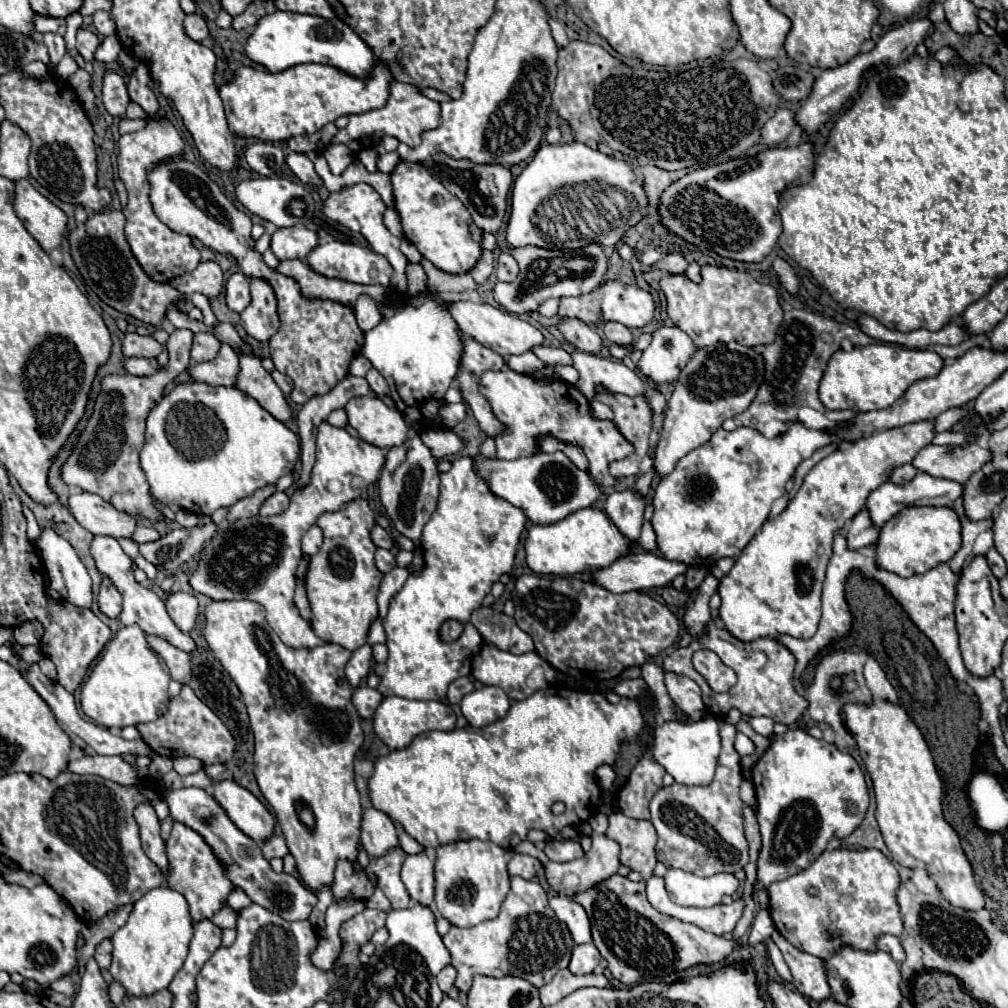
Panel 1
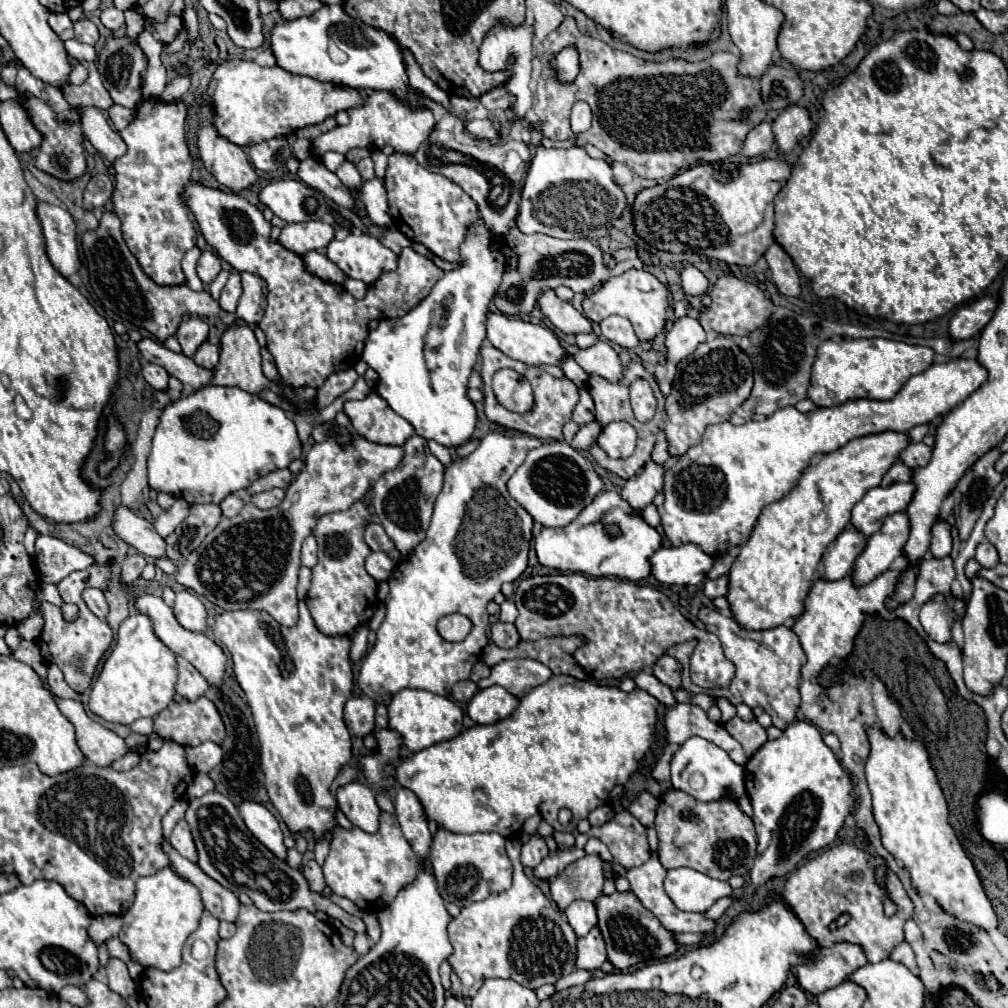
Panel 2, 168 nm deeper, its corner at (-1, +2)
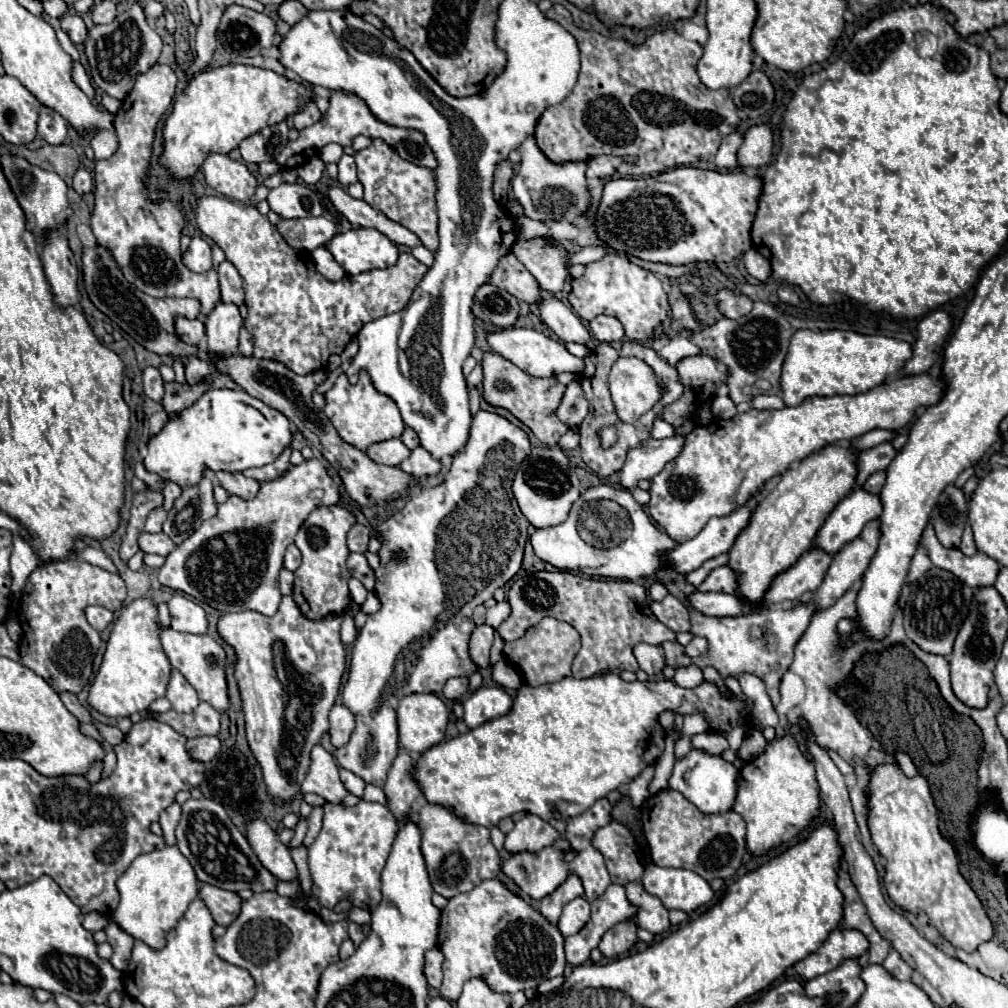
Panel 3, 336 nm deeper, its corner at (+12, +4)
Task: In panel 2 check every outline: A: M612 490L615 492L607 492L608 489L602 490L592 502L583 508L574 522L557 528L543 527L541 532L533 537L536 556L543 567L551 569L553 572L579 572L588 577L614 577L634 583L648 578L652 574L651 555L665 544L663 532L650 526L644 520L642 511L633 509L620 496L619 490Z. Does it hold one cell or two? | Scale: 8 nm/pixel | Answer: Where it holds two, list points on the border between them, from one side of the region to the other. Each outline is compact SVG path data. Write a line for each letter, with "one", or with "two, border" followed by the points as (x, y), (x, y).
A: one

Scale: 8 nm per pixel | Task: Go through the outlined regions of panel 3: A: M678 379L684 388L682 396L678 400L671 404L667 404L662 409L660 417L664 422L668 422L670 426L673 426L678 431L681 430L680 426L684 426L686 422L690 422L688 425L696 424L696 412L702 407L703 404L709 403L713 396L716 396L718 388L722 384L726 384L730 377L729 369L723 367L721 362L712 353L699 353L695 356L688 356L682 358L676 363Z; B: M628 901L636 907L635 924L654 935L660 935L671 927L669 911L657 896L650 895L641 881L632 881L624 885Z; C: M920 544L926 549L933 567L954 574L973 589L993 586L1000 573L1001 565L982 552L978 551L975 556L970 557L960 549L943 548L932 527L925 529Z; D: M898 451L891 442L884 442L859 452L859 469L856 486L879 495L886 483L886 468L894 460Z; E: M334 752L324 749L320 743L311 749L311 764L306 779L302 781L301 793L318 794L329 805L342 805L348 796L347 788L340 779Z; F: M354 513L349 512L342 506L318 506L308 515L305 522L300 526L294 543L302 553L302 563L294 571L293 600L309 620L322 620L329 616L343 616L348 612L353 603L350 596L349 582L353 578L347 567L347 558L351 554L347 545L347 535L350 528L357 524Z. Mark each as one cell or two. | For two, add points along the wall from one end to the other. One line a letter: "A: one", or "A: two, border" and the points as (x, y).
A: one
B: one
C: one
D: two, border (884, 471), (875, 471), (862, 486)
E: one
F: one

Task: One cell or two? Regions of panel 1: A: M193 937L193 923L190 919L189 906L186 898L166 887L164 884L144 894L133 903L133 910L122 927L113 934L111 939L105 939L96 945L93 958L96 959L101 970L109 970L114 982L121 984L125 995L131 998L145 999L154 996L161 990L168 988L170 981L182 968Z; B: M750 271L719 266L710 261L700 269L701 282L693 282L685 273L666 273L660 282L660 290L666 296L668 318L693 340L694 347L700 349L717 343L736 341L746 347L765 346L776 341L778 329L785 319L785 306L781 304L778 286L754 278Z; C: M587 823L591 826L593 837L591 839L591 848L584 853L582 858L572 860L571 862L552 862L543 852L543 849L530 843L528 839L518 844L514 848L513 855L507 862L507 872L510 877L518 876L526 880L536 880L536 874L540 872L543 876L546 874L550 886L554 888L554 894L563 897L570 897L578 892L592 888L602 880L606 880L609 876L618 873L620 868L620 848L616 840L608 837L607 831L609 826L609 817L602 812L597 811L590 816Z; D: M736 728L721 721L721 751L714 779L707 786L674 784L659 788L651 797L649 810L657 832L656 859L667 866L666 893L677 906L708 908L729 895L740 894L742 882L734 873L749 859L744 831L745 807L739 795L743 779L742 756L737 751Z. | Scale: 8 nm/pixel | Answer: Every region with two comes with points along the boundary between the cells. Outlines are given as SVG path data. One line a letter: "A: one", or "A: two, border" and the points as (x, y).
A: two, border (111, 939), (112, 951), (109, 969)
B: one
C: two, border (514, 852), (534, 856), (543, 866), (543, 872)
D: two, border (667, 868), (675, 867), (703, 876), (712, 875), (719, 871), (728, 871), (733, 874)

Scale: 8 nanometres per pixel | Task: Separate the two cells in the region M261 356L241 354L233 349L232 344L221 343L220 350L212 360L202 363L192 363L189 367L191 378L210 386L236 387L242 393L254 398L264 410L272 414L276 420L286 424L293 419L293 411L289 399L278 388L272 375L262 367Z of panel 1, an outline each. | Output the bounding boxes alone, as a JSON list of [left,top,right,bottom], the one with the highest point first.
[[189,343,240,387],[236,353,293,424]]

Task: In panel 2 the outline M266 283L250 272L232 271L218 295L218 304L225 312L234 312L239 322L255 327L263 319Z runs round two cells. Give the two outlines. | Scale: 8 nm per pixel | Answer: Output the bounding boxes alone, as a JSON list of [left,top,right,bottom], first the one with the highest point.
[[218,271,243,312],[234,272,267,328]]

